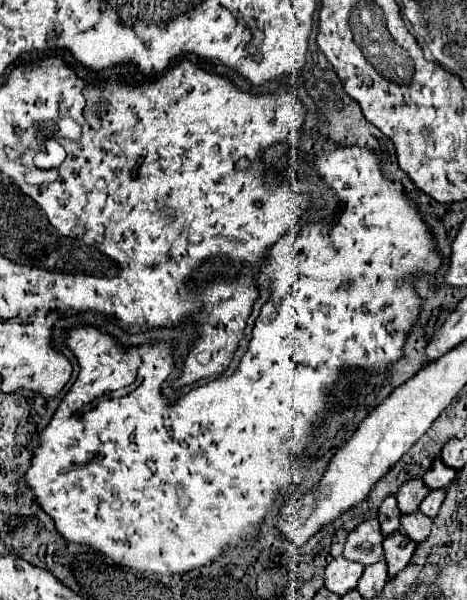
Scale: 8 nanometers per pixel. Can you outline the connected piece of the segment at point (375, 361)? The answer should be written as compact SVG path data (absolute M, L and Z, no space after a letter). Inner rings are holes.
M358 146L336 148L330 154L328 152L318 154L316 168L322 174L324 184L328 188L332 188L338 194L338 198L342 200L342 204L340 204L342 212L332 222L306 224L300 230L300 236L296 238L296 244L286 258L284 270L280 270L278 282L272 288L270 300L262 306L260 316L256 318L256 326L252 332L248 352L242 356L242 362L232 376L204 384L204 386L184 394L174 406L168 406L168 402L164 400L164 396L160 392L162 382L166 380L166 376L174 368L172 352L166 344L158 342L152 346L144 344L140 348L122 348L114 338L110 338L110 336L106 336L90 326L78 326L78 328L68 332L66 344L76 354L76 358L80 362L80 374L78 374L76 382L72 384L70 392L66 394L66 398L60 402L48 428L40 434L40 446L34 450L32 466L26 472L26 480L28 480L30 488L34 490L37 502L44 508L46 514L52 516L58 532L68 542L88 544L88 546L96 548L98 552L110 556L120 566L136 568L140 572L156 572L156 574L184 574L188 570L210 564L228 546L248 544L248 540L256 538L258 528L260 528L260 518L264 518L264 514L272 508L276 492L280 492L282 488L300 480L300 476L296 474L296 472L300 472L300 468L294 462L292 450L294 448L304 450L306 444L312 442L312 434L316 432L314 420L316 420L320 410L326 410L326 397L332 389L332 384L340 378L342 368L344 366L358 366L364 370L382 372L390 364L394 364L396 360L402 358L402 348L404 348L406 336L408 336L412 324L416 322L416 318L420 314L420 306L422 306L422 300L418 298L410 278L412 278L412 274L418 274L418 272L436 272L440 268L440 262L442 262L438 252L434 252L434 238L432 238L426 222L420 218L414 202L410 202L406 198L402 186L384 178L384 174L380 172L380 156L374 154L372 150L364 150ZM398 280L404 282L400 288L396 286Z

